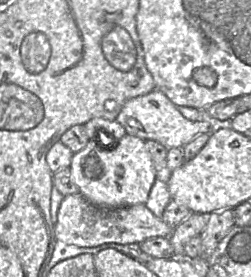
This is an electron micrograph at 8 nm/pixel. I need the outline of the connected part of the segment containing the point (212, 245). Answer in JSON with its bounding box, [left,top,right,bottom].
[201,209,235,261]

